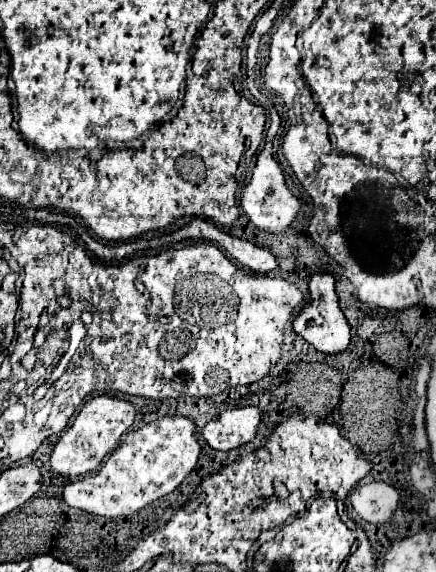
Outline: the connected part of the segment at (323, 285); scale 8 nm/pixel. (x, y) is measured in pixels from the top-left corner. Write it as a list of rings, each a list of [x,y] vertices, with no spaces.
[[[314,274],[308,282],[310,300],[304,304],[300,314],[294,320],[294,332],[310,342],[316,350],[336,354],[344,352],[350,344],[350,326],[338,306],[338,296],[334,290],[334,276],[332,274]]]

